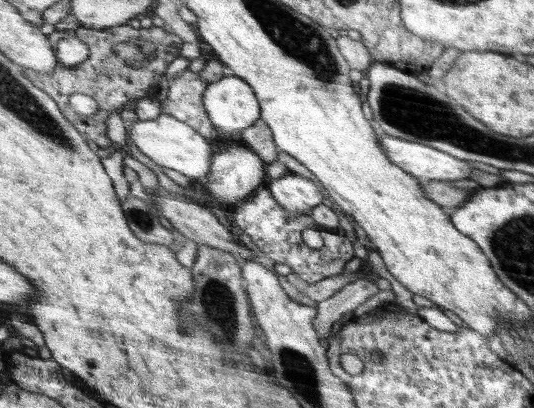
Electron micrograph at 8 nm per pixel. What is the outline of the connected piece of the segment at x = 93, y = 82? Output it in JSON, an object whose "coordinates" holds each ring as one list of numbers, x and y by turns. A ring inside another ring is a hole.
{"coordinates":[[130,23,106,27,105,29,79,27,76,30,56,30,49,35,55,47,58,47,63,39,81,38,90,47,92,54,89,59,74,66,60,63,52,74,24,68,25,75,29,75,29,79,33,83,37,83,37,87,41,87,57,100,64,114,84,133,87,140,95,141,101,149,112,150,115,144,107,135,110,114,116,111,123,113,125,107,127,107,127,101,133,101,134,98,138,98,143,104,143,101,150,99,152,96,158,96,161,90,159,83,161,83,163,75,167,73,169,65,181,55,184,39,180,35,177,35,174,31,169,33,163,27,157,26,155,26,155,29,149,28,149,31,155,31,155,33,145,33,145,28,141,31,141,28,135,29],[127,43,139,43,140,47,145,51,144,59,142,63,138,64,138,67,128,65,125,62,125,57,121,55,119,47,127,45],[154,47,156,47,156,51,153,53,151,49],[77,93,93,96,100,103,100,115,88,117,82,113,77,113,70,102,73,95]]}

